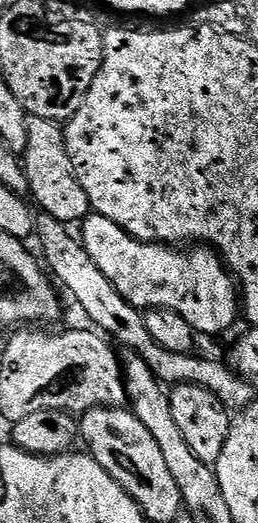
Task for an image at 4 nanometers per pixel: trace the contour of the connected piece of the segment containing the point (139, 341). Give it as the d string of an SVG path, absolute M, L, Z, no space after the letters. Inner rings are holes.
M46 213L46 221L42 221L42 233L37 236L43 251L46 252L47 262L45 261L45 264L48 269L48 264L50 264L49 272L55 278L58 276L62 280L63 287L78 300L79 307L86 312L87 319L91 321L89 324L91 326L99 325L99 327L94 327L101 330L107 338L117 342L119 346L136 351L146 360L148 367L152 367L152 371L167 382L187 385L202 384L205 380L206 359L199 359L194 355L173 353L160 347L156 343L156 339L152 339L152 335L148 335L148 327L144 327L142 313L133 305L129 305L120 295L120 291L116 291L116 287L112 287L112 283L106 278L104 271L100 271L100 267L96 267L96 263L92 259L92 255L88 255L81 240L75 234L73 237L66 230L69 228L63 222L57 221L56 218L50 221L50 218L52 215Z

